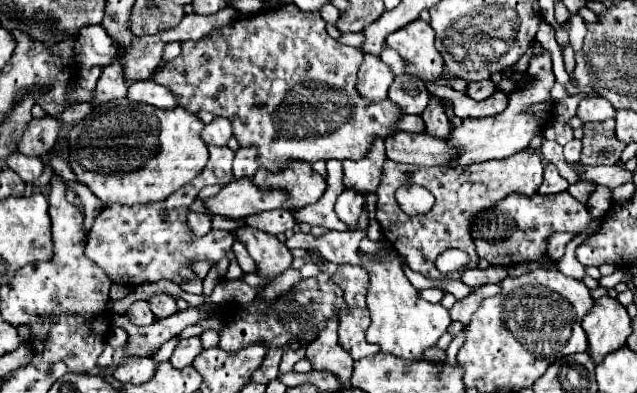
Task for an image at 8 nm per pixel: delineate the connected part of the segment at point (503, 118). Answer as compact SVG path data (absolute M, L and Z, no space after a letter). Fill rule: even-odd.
M544 50L542 54L532 56L530 66L528 66L528 80L520 84L520 88L508 96L508 106L504 112L500 112L498 116L490 116L490 118L466 118L460 128L454 128L452 144L462 150L460 158L456 160L458 166L468 166L474 162L484 162L484 160L500 160L500 158L508 158L524 150L534 136L542 134L546 126L546 120L542 116L536 116L528 110L530 106L540 104L540 102L554 104L550 96L554 82L556 78L552 72L552 54Z

